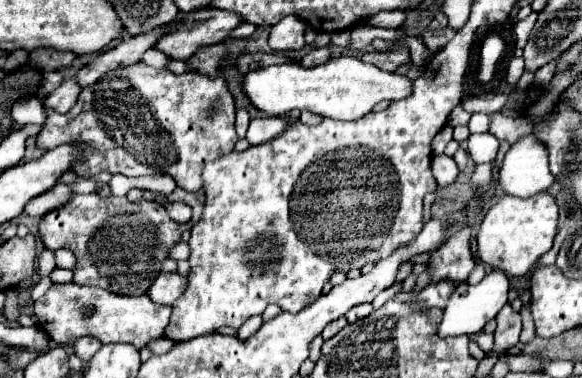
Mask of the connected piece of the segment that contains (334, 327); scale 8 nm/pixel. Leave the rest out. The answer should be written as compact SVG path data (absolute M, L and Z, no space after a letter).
M342 316L342 318L338 318L338 320L334 320L334 322L330 322L326 328L324 328L324 332L322 332L322 338L324 340L330 340L334 334L338 334L344 326L346 326L348 322L346 322L346 318Z

